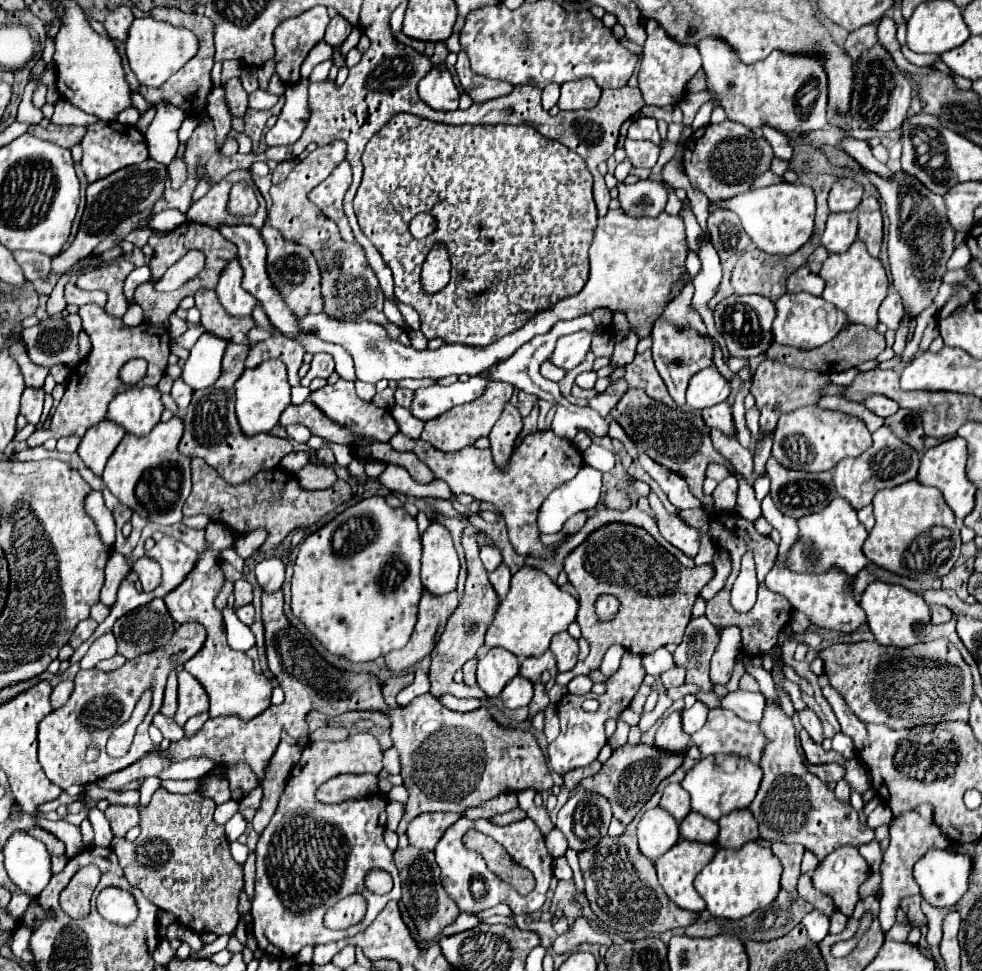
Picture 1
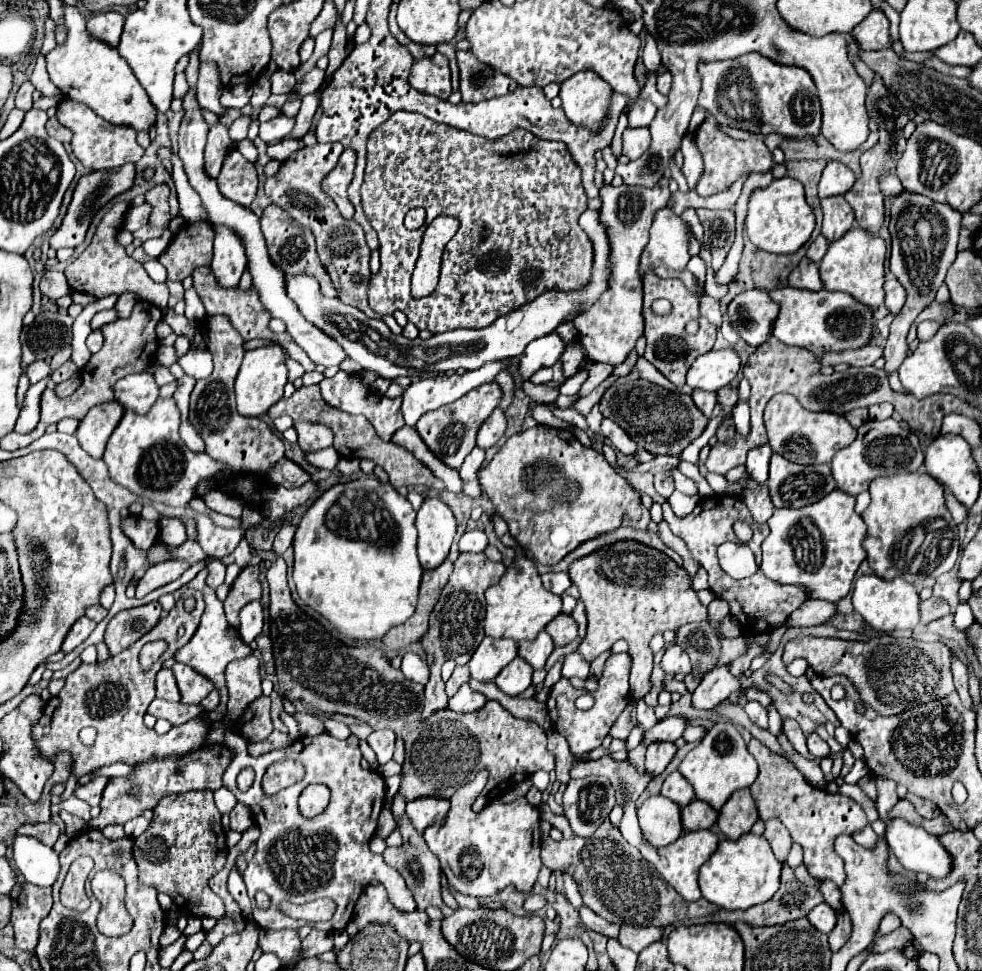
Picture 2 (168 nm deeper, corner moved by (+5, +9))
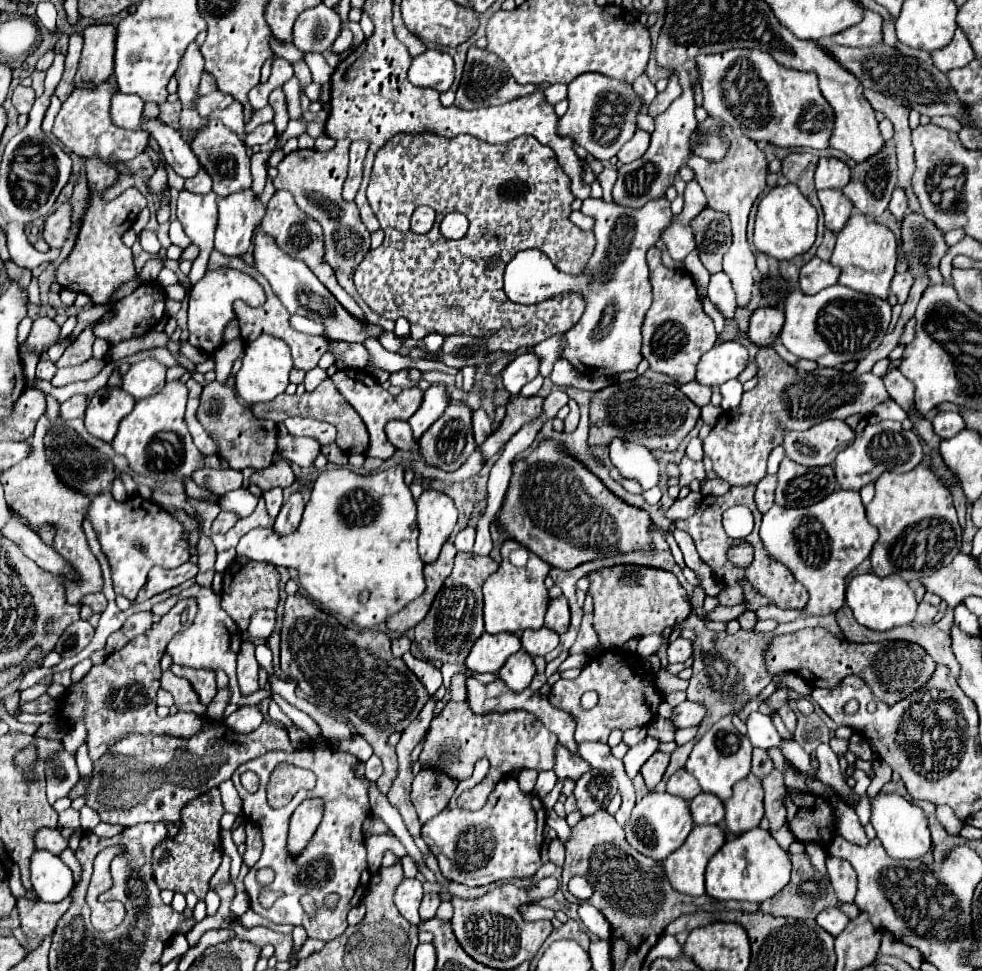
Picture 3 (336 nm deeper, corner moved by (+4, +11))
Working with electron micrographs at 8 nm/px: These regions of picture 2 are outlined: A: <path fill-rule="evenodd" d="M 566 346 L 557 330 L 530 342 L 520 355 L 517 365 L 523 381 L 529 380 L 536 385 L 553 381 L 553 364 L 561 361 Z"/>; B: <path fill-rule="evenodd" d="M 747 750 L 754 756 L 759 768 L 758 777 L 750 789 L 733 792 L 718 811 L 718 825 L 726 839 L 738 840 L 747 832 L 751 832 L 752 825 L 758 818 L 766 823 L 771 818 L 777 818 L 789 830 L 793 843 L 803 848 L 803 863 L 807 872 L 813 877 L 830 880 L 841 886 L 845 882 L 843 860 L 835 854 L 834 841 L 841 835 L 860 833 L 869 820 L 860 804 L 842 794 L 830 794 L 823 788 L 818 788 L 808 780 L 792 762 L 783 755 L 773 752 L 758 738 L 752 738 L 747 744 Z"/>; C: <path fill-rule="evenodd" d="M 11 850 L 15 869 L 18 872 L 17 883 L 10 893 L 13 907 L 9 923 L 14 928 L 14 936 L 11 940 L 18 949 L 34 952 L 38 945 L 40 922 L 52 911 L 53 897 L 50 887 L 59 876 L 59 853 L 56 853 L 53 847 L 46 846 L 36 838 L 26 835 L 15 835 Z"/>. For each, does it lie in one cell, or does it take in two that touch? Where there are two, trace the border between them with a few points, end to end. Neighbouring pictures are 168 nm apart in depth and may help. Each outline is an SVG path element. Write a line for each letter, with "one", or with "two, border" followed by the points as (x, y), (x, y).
A: two, border (552, 367), (548, 365), (539, 368), (529, 379)
B: two, border (749, 789), (754, 803), (759, 817)
C: two, border (18, 874), (30, 883), (43, 888), (49, 888)

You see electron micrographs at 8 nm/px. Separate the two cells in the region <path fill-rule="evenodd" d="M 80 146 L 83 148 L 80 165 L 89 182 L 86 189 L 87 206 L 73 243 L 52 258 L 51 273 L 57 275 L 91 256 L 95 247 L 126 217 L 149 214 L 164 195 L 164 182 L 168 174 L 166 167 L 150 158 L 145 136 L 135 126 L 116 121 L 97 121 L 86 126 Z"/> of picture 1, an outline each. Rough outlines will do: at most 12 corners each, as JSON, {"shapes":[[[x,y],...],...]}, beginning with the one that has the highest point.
{"shapes":[[[87,125],[80,165],[89,183],[150,158],[135,126]],[[148,158],[89,183],[62,274],[91,256],[126,217],[149,214],[166,167]]]}

